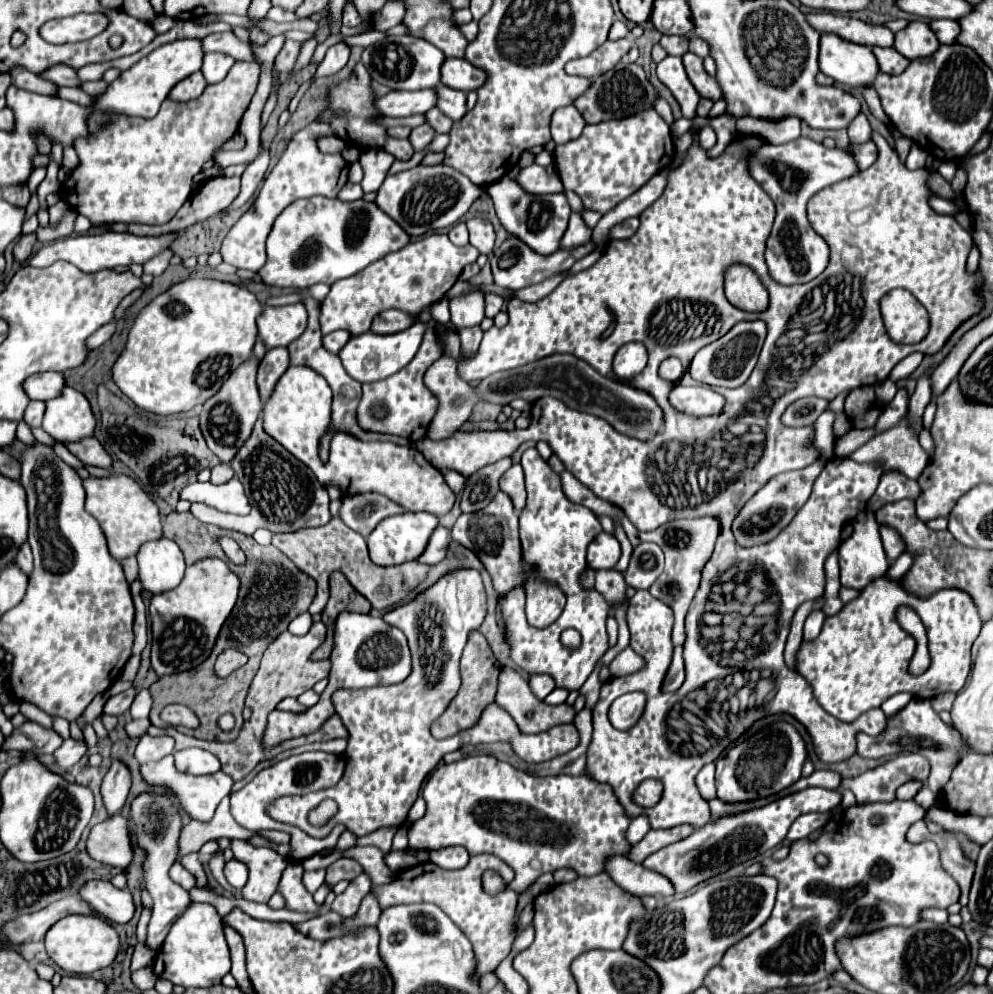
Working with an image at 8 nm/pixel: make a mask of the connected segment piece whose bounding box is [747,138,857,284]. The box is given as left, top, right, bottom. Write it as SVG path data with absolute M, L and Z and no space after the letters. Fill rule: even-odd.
M799 138L779 146L761 144L755 152L749 154L747 168L777 206L777 218L765 250L769 274L779 284L805 284L817 278L829 262L829 246L809 226L805 206L815 192L857 172L853 156L843 148L825 148L823 144L809 138Z

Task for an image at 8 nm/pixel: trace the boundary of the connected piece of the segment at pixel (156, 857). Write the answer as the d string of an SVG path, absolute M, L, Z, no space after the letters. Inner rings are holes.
M149 792L149 794L141 794L133 800L131 820L133 820L133 826L135 826L137 844L147 850L145 888L153 896L153 914L151 914L151 920L149 920L147 946L151 950L157 950L163 944L165 936L169 934L169 928L173 926L173 922L193 902L189 892L179 888L179 884L175 884L169 878L169 868L173 866L173 862L177 858L177 840L179 840L179 834L181 834L181 812L179 812L179 804L173 796Z

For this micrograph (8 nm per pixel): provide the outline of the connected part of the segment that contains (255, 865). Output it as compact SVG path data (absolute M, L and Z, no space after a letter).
M233 840L231 850L235 860L243 862L249 870L249 880L241 890L243 898L251 902L267 902L275 894L281 872L289 860L271 848L257 848L247 840Z

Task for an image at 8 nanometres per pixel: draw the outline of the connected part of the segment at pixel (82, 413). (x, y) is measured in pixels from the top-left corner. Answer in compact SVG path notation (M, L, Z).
M65 386L61 396L47 400L45 410L45 432L61 442L77 442L81 438L93 436L95 416L87 398L75 388Z

